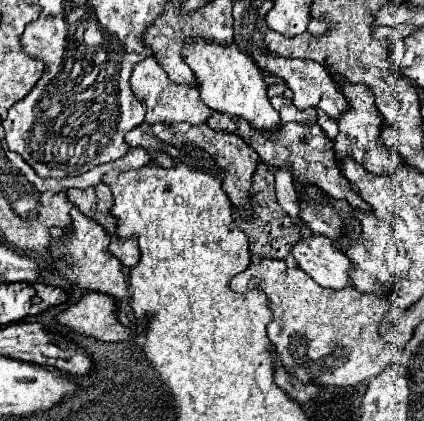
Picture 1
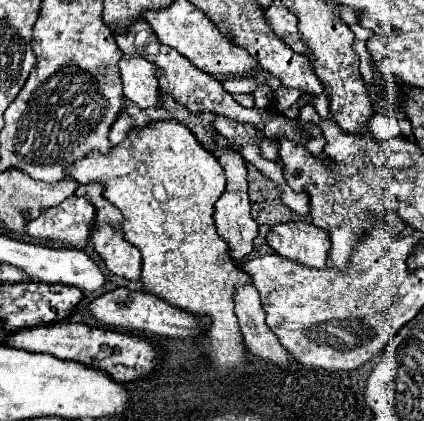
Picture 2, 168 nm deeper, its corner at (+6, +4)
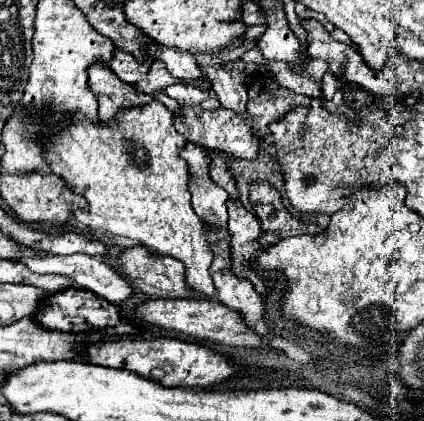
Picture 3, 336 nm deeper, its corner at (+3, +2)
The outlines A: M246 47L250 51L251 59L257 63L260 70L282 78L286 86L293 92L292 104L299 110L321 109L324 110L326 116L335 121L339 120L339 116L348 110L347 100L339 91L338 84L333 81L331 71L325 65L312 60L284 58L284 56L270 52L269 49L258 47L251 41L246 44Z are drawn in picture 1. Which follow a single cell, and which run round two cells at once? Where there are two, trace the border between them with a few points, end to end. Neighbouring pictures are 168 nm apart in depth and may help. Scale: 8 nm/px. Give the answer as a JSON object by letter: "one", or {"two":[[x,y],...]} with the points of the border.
{"A":"one"}

